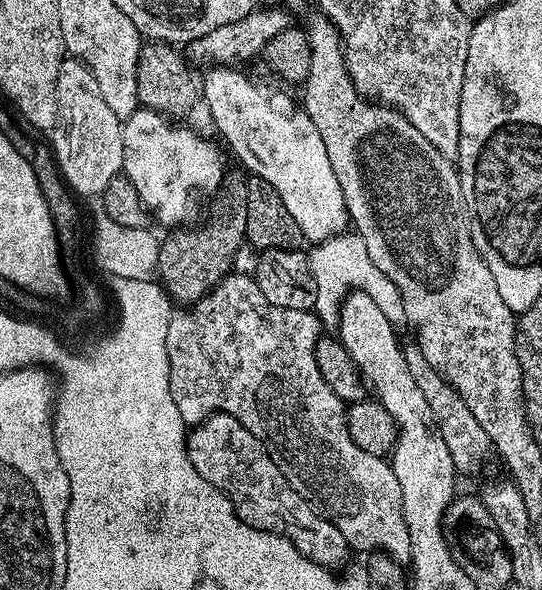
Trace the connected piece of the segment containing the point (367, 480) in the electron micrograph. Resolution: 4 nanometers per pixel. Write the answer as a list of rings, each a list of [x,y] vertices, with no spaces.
[[[237,271],[225,276],[207,296],[201,296],[195,304],[183,307],[178,311],[171,315],[168,322],[165,345],[168,348],[172,402],[176,402],[176,410],[180,410],[182,421],[187,426],[197,426],[203,420],[207,420],[209,416],[214,416],[218,412],[223,412],[232,418],[236,418],[269,450],[270,457],[274,459],[280,474],[284,474],[284,478],[292,486],[292,490],[296,490],[296,494],[300,494],[308,503],[313,504],[326,519],[332,521],[336,526],[336,530],[340,530],[340,534],[344,534],[346,543],[350,545],[355,553],[373,554],[375,552],[387,552],[397,564],[409,565],[411,563],[410,539],[408,538],[408,526],[402,509],[400,482],[396,482],[396,474],[390,469],[389,463],[383,457],[368,454],[368,450],[360,450],[360,446],[356,446],[356,442],[352,440],[352,434],[348,434],[348,426],[346,425],[347,405],[333,393],[332,388],[328,386],[328,382],[324,380],[320,370],[317,368],[314,351],[317,348],[319,337],[324,332],[322,330],[323,321],[313,311],[284,310],[284,306],[272,306],[272,302],[268,302],[268,298],[264,298],[264,294],[261,292],[260,286],[253,275],[246,275]]]

